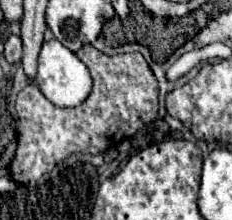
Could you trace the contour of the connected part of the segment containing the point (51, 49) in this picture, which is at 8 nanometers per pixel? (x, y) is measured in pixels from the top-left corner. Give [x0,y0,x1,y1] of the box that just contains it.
[35,39,91,107]

